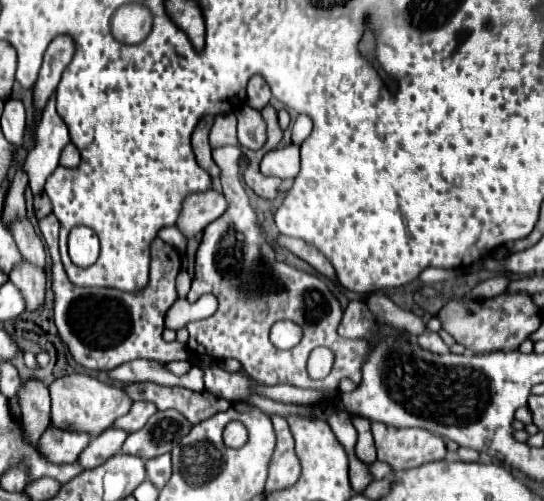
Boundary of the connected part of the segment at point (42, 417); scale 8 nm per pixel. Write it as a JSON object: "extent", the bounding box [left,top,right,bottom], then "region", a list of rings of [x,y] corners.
{"extent":[19,380,51,448],"region":[[[29,380],[19,390],[19,402],[21,402],[21,426],[25,430],[25,436],[29,438],[29,444],[37,448],[39,438],[49,428],[51,420],[51,398],[49,388],[37,380]]]}

